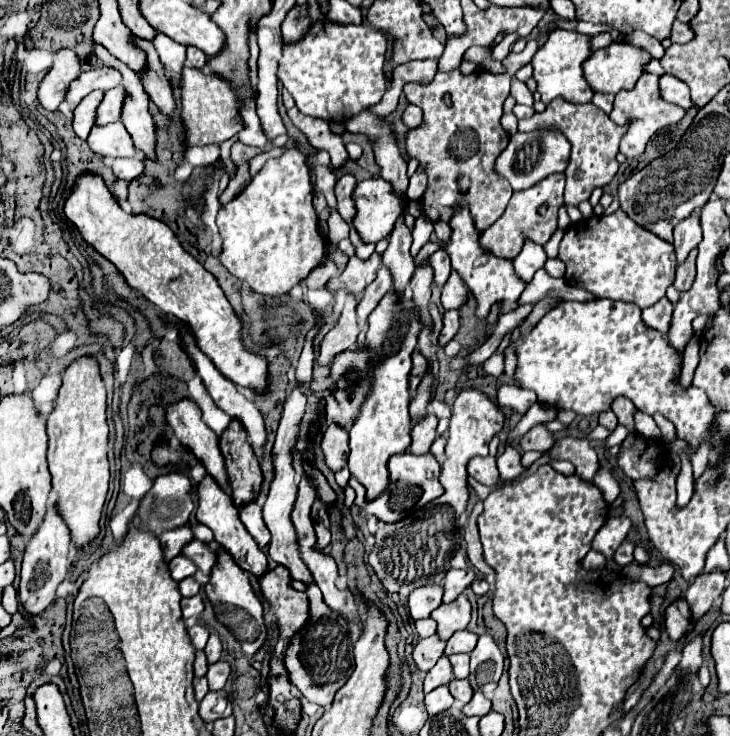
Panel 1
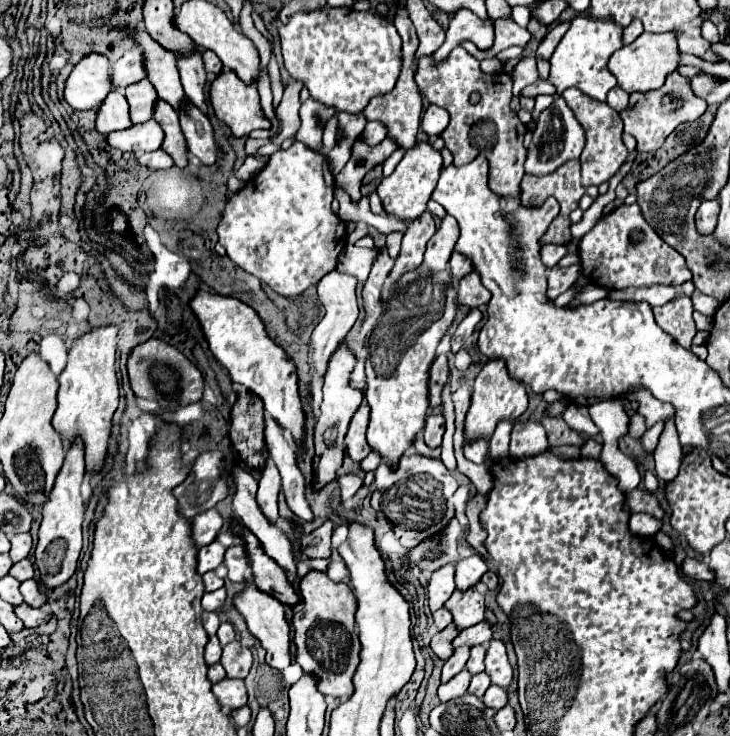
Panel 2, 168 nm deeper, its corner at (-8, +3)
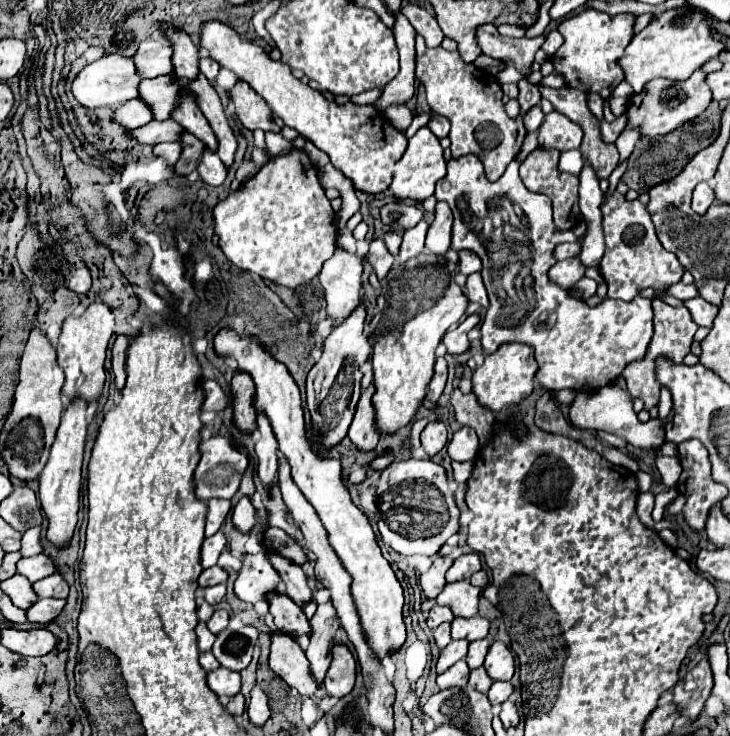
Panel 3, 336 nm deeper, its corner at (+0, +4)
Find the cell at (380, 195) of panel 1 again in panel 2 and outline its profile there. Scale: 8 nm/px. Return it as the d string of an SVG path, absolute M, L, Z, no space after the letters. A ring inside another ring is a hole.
M428 141L416 143L412 149L406 151L404 159L396 165L394 173L386 179L382 179L382 183L378 185L378 195L384 203L384 209L392 215L392 217L400 217L400 219L416 219L426 211L426 203L432 195L432 191L436 189L438 177L442 171L442 155L440 151L436 151Z

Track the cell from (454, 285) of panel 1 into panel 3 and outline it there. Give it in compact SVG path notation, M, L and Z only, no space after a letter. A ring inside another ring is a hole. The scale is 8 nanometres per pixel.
M478 272L470 274L468 280L466 280L466 286L464 286L464 294L470 302L478 302L482 308L488 306L488 296L486 296L486 288L482 284L482 276Z

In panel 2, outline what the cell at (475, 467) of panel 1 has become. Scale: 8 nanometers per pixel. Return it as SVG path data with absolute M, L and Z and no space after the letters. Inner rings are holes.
M484 439L464 445L464 455L472 463L486 463L486 451L488 451L488 443Z

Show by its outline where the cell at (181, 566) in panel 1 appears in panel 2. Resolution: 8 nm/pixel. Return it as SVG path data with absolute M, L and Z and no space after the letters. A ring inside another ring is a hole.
M214 541L206 547L200 547L200 551L198 551L198 573L204 575L206 571L216 569L222 563L222 553L226 553L226 549L218 541Z

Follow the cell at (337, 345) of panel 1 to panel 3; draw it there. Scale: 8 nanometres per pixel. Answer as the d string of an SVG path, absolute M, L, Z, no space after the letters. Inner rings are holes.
M376 238L376 240L370 242L366 260L372 264L372 268L374 268L374 272L376 272L378 278L384 278L388 274L390 266L394 264L394 256L386 250L386 246L384 246L384 242L380 238Z

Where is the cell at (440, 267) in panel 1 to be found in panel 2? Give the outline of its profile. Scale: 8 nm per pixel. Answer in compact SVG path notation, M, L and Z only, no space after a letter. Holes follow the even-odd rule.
M452 253L452 259L450 259L450 267L452 267L452 275L456 277L456 279L460 279L460 277L464 277L464 275L468 275L468 273L472 273L474 271L474 265L472 265L472 261L468 259L468 257L462 257L460 253Z

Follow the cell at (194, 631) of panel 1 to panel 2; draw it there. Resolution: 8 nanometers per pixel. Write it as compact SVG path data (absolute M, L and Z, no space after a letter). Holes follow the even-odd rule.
M204 611L202 613L202 625L206 629L208 635L216 635L218 631L218 625L220 625L220 617L216 611Z

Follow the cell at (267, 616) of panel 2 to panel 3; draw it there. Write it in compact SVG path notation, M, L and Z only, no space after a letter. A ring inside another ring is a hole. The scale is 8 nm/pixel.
M270 632L270 668L292 688L296 688L302 696L312 698L314 702L320 696L320 686L310 680L308 660L302 648L290 634Z

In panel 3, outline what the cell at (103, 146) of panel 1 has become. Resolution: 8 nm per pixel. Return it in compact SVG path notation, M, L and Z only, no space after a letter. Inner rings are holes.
M152 120L150 124L144 124L142 128L130 130L128 138L136 140L138 144L160 144L160 142L174 142L178 140L178 132L182 132L182 126L174 120L162 120L156 122Z

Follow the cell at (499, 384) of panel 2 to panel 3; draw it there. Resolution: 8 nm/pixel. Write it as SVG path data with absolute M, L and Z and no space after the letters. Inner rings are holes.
M502 344L498 352L484 358L484 364L478 366L472 374L472 392L476 394L476 400L480 406L500 412L504 406L512 406L522 402L532 392L534 384L534 372L538 370L538 364L534 360L534 352L530 346L524 344Z

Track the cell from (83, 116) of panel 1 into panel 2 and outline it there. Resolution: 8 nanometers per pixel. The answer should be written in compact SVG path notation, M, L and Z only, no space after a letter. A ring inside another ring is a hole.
M112 91L106 101L98 109L98 119L96 119L96 129L104 135L120 129L128 129L132 125L130 121L130 109L128 101L122 91Z

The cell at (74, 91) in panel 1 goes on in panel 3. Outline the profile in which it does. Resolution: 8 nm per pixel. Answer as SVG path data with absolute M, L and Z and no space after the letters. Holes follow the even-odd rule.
M146 40L138 44L136 54L132 56L138 76L142 78L156 78L160 74L170 74L170 44L166 40Z

